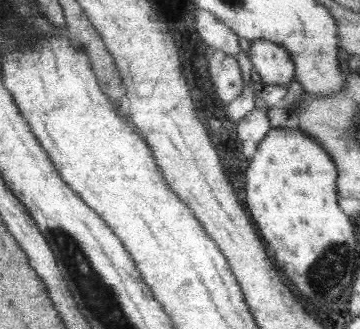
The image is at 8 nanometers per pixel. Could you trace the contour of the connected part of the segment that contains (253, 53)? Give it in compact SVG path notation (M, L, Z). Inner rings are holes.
M252 40L249 45L249 57L256 72L263 81L263 85L281 85L288 89L289 83L295 78L295 61L287 49L270 40Z

